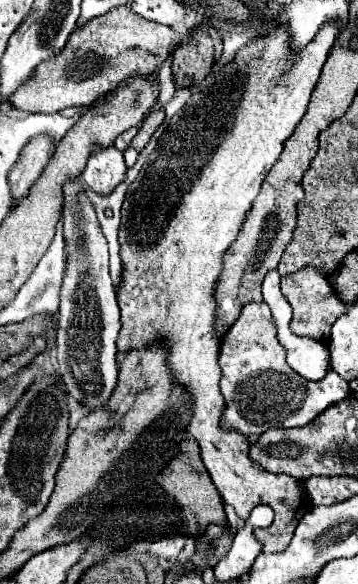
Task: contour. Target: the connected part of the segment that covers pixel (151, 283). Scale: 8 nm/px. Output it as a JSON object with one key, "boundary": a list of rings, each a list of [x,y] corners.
{"boundary":[[[333,23],[323,25],[317,37],[305,47],[301,59],[287,69],[285,63],[289,59],[289,33],[287,27],[281,25],[277,29],[271,29],[265,37],[253,39],[245,49],[237,53],[233,63],[211,73],[207,81],[203,81],[201,91],[197,91],[189,99],[189,103],[169,121],[169,127],[161,135],[157,149],[149,155],[137,179],[131,183],[121,209],[119,243],[125,271],[117,293],[121,309],[121,331],[117,339],[117,349],[119,353],[127,353],[135,347],[149,345],[155,337],[165,337],[173,377],[185,387],[191,387],[191,395],[195,399],[195,411],[187,429],[197,439],[203,453],[201,457],[205,469],[209,471],[223,501],[227,505],[233,505],[235,513],[243,521],[249,519],[253,507],[263,503],[275,511],[275,521],[269,529],[253,531],[255,539],[263,545],[263,553],[275,553],[289,547],[299,519],[303,519],[305,511],[309,511],[309,499],[303,481],[289,475],[269,473],[259,463],[253,463],[253,459],[249,459],[249,441],[245,439],[245,435],[241,435],[239,431],[225,431],[219,425],[225,409],[225,399],[219,391],[221,367],[217,367],[219,341],[213,331],[213,283],[221,273],[223,253],[235,241],[243,217],[249,211],[253,199],[257,197],[265,175],[279,159],[285,139],[293,135],[297,123],[307,109],[321,67],[327,61],[329,49],[335,43],[335,35],[337,27]]]}

